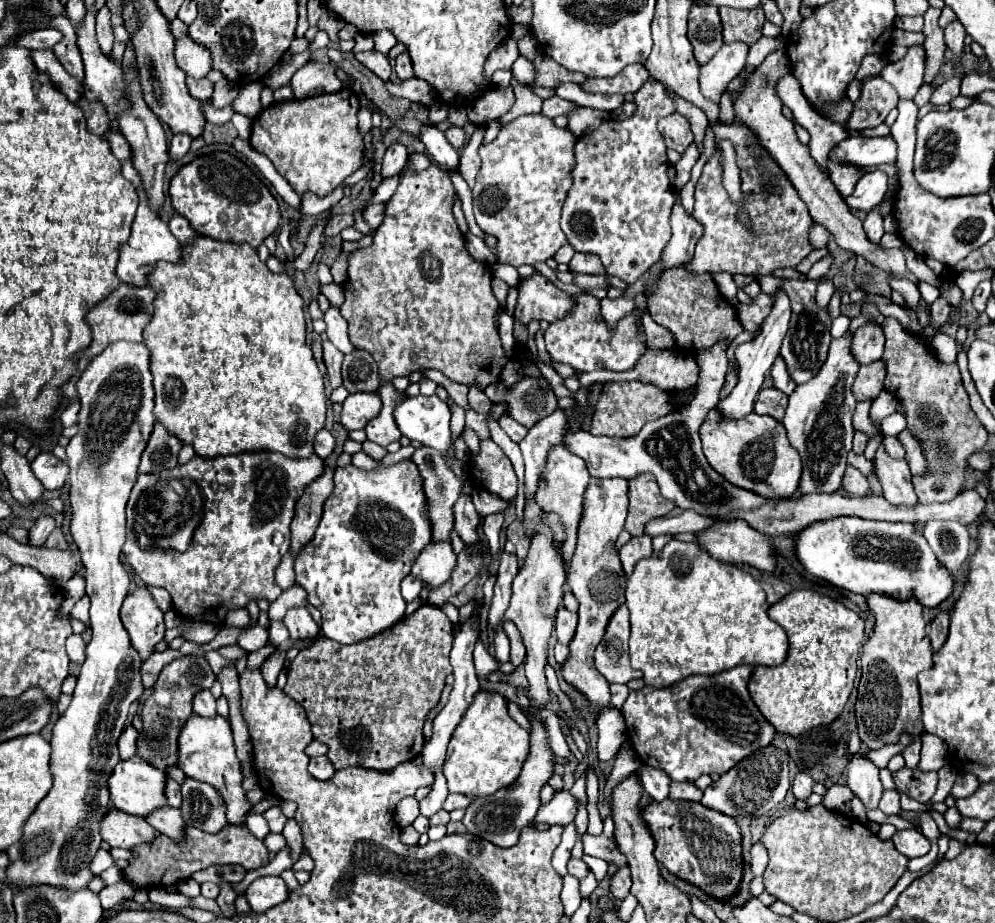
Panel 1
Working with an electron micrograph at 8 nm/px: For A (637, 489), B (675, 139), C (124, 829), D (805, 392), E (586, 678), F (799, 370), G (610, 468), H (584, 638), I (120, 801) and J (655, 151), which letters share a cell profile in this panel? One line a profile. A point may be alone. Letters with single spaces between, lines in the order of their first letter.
A
B
C
D
E H
F
G
I
J

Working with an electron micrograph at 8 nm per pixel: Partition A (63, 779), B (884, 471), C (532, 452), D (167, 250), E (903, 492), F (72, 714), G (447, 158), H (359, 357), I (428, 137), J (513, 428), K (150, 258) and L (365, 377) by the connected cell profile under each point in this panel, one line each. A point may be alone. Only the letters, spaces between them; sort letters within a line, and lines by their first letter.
A F
B E
C
D K
G I
H L
J

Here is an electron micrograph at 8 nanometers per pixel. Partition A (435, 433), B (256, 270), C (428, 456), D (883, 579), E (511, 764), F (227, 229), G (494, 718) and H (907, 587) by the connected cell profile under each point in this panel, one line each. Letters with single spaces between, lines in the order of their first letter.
A
B
C
D H
E G
F

